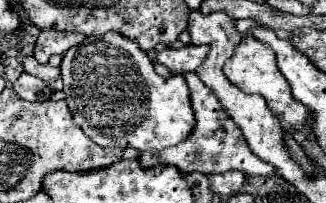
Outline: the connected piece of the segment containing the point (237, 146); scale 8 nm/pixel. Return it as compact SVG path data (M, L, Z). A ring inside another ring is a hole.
M190 72L184 74L188 88L190 88L190 102L192 102L192 110L194 110L194 118L196 118L196 126L190 132L190 138L186 138L186 142L180 142L178 146L170 146L166 150L160 152L140 152L140 164L142 168L154 168L158 164L172 164L178 166L180 172L190 174L190 172L202 172L202 174L222 174L228 170L240 170L248 176L272 176L278 174L278 170L274 170L274 166L262 162L246 144L240 128L236 126L236 122L226 114L226 110L222 110L216 94L206 88L200 78Z

